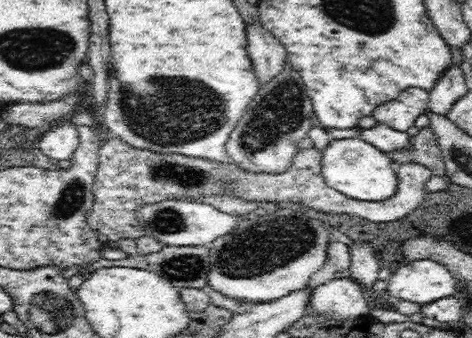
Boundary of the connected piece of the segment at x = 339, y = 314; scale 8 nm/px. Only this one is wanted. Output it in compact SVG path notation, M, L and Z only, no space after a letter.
M351 277L334 278L312 290L309 309L340 321L368 316L371 311L363 290L364 287Z

